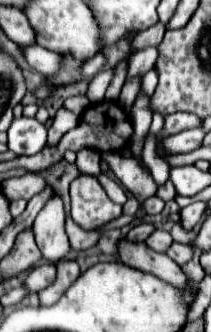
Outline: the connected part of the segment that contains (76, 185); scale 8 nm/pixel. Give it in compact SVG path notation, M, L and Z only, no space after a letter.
M80 174L70 184L72 218L84 230L96 230L122 214L122 206L114 204L94 176Z

